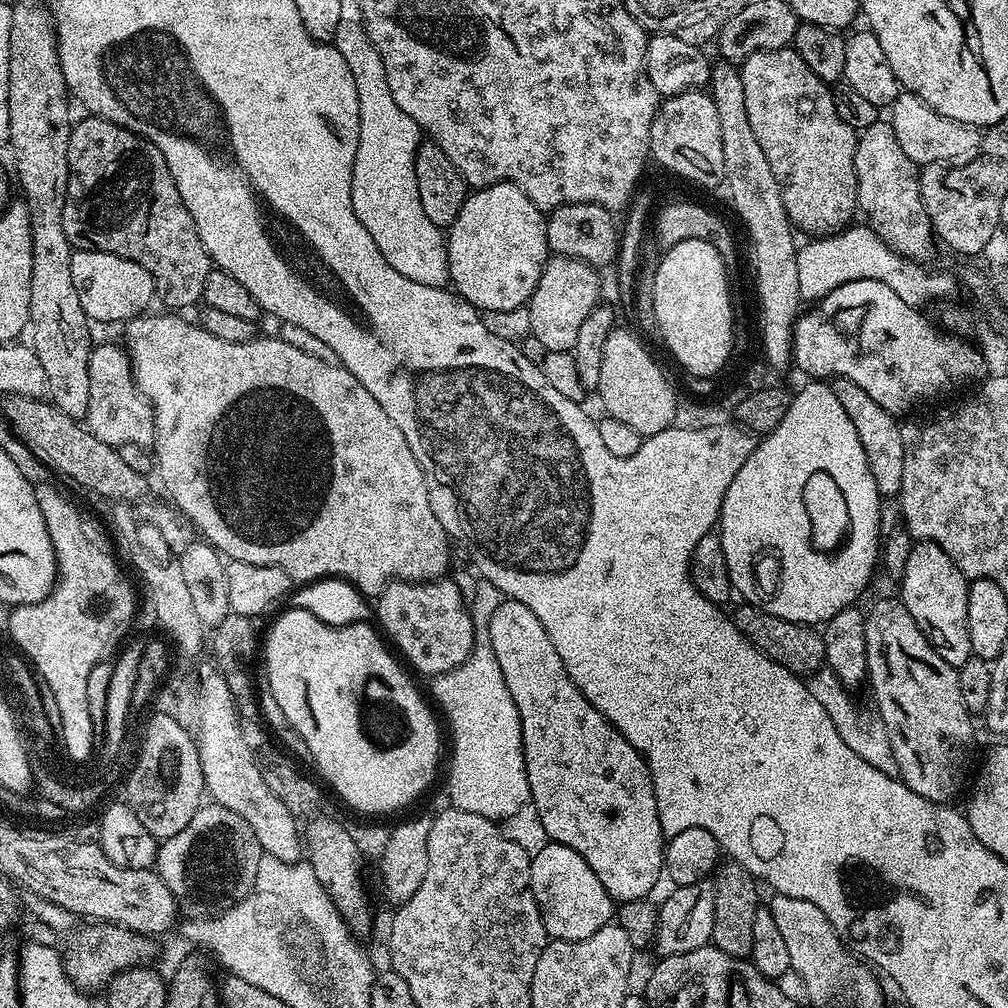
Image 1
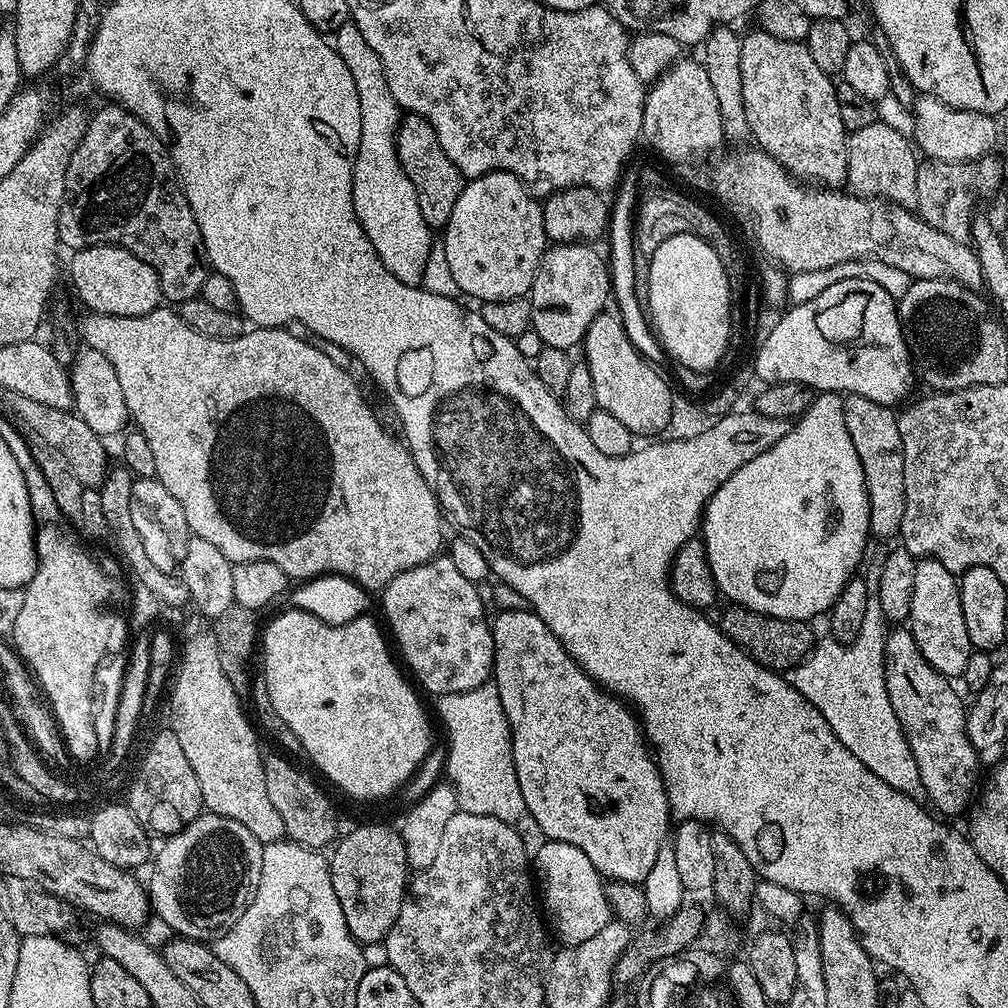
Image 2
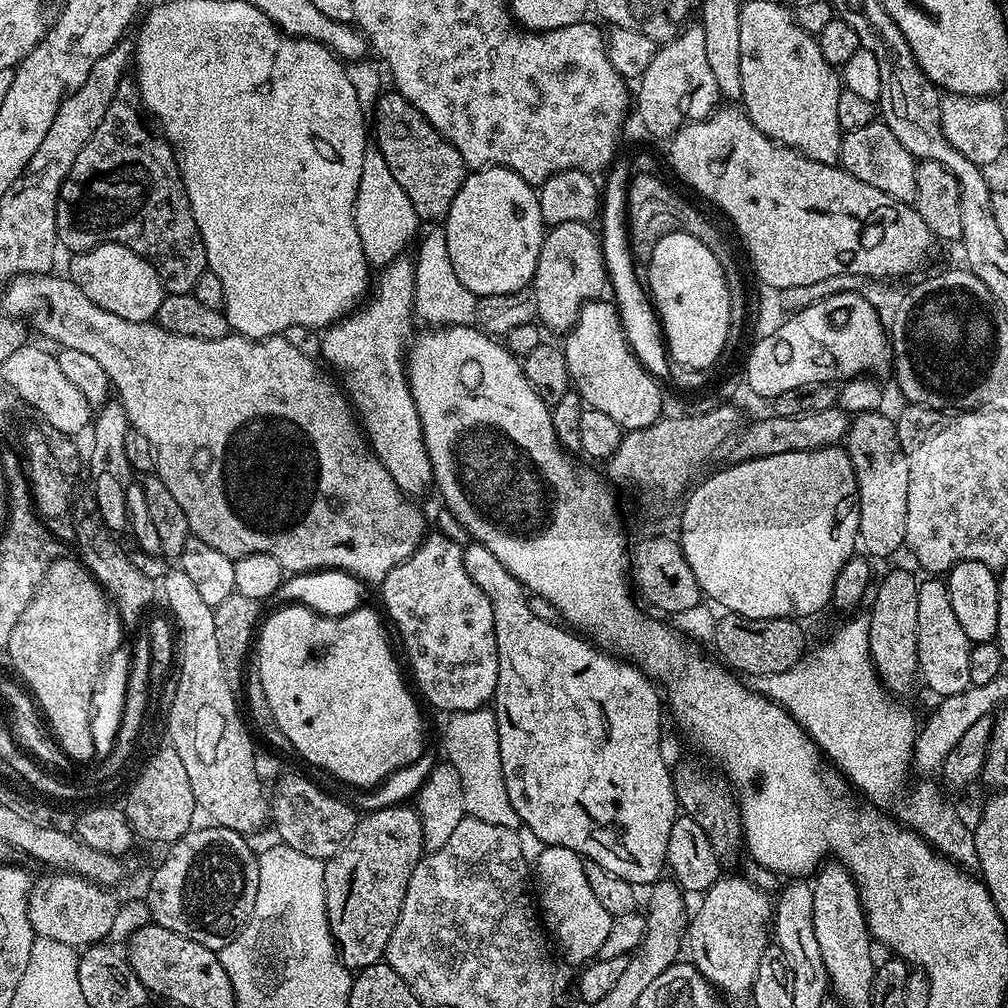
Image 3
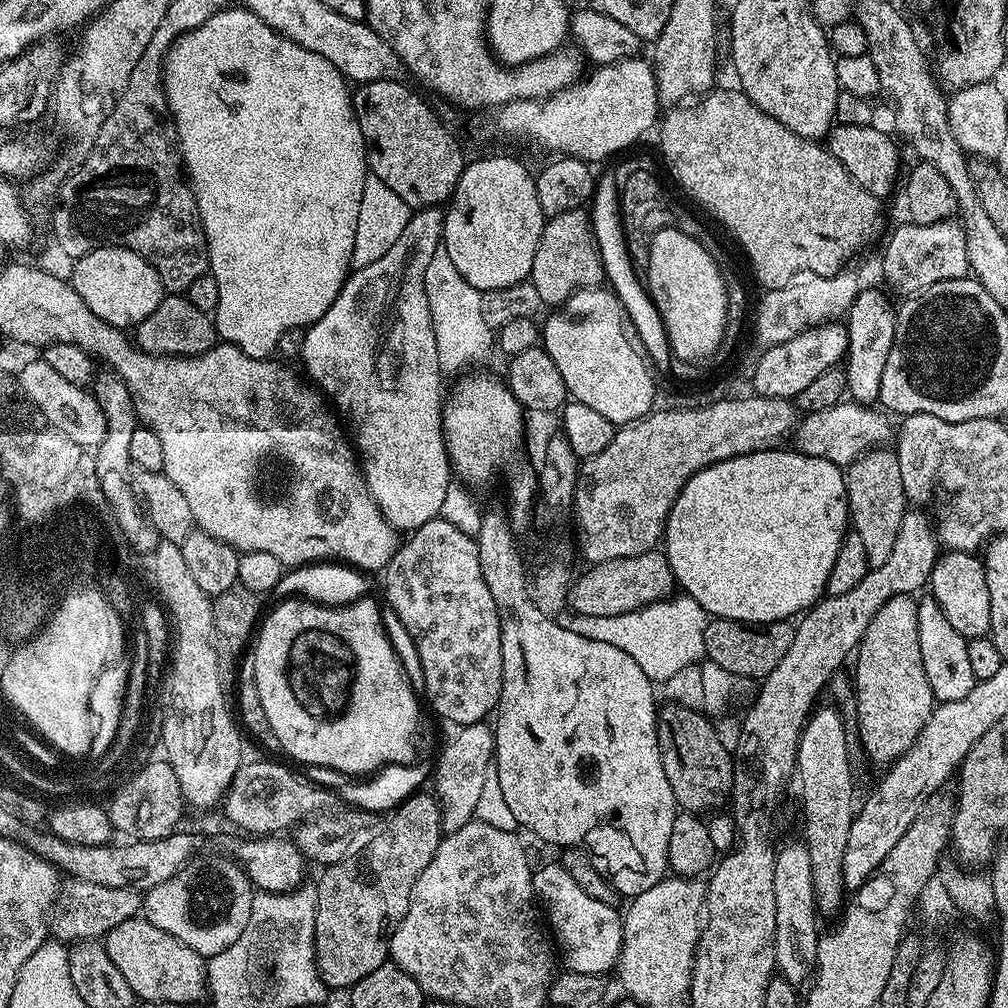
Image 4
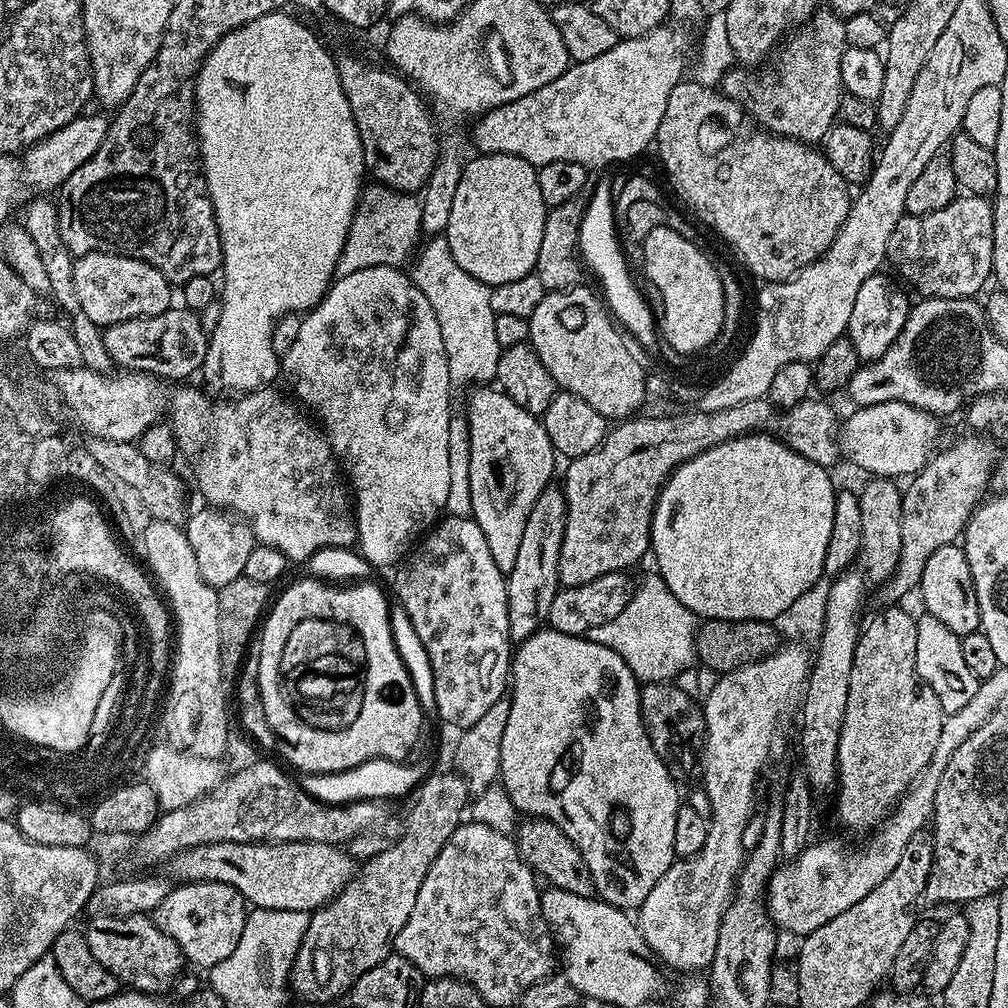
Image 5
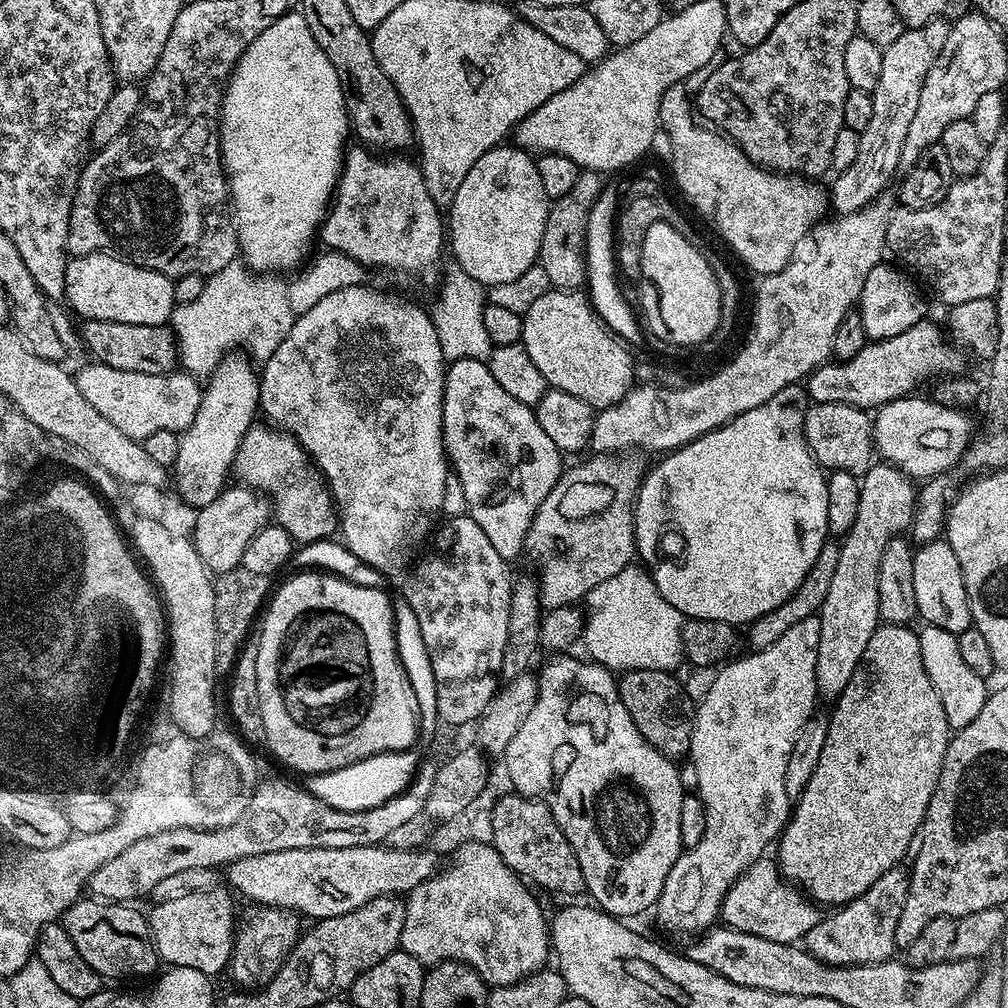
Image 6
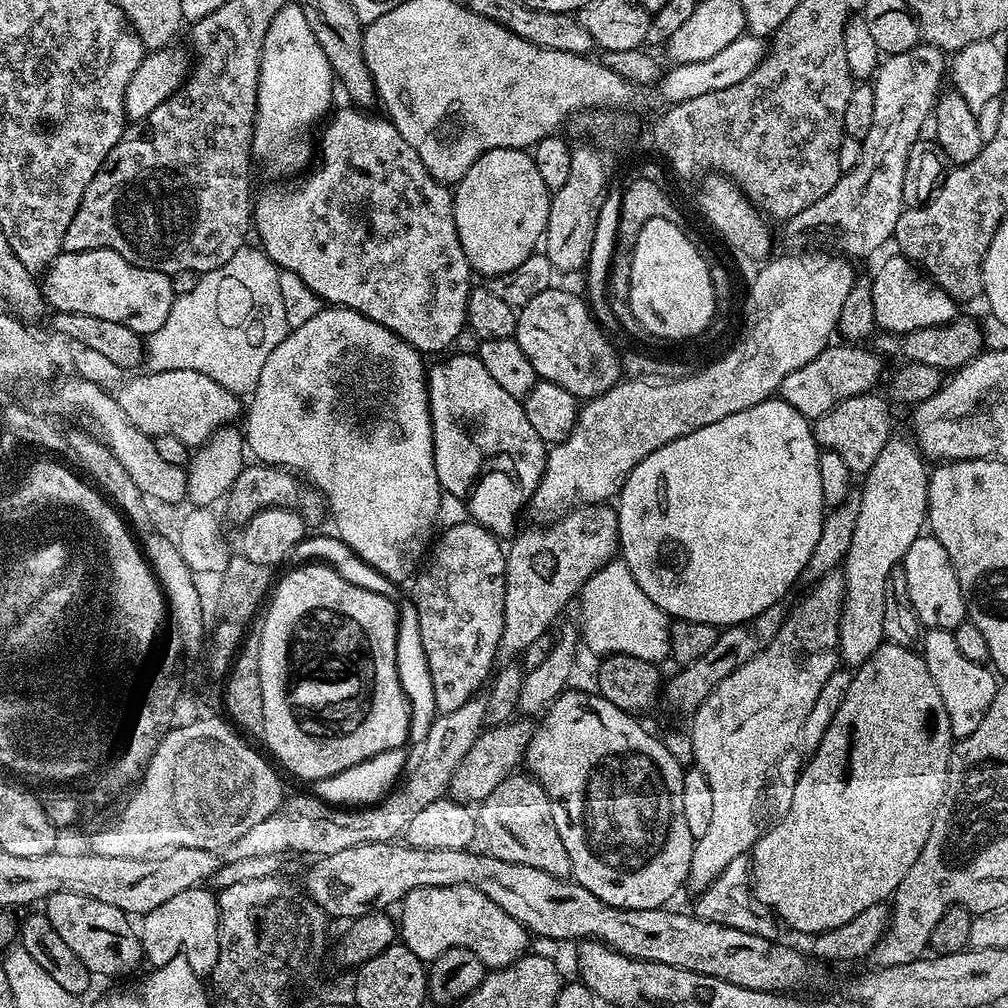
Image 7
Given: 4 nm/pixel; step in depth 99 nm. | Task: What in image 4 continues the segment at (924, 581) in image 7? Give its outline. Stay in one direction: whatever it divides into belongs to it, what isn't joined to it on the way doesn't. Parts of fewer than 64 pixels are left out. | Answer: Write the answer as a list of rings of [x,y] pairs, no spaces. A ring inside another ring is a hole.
[[[949,552],[937,555],[936,565],[930,581],[931,599],[942,606],[942,614],[946,614],[946,622],[958,630],[965,640],[976,640],[980,636],[988,636],[990,626],[990,590],[986,587],[986,570],[983,559],[976,552]]]

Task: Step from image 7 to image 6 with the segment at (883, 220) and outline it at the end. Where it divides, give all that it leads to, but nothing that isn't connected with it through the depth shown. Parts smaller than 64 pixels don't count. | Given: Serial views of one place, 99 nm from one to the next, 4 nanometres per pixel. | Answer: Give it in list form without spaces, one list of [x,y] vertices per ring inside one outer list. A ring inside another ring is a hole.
[[[947,19],[931,20],[926,22],[926,26],[908,28],[900,35],[898,42],[890,42],[890,46],[883,48],[882,75],[878,78],[878,86],[871,92],[874,115],[866,130],[860,133],[856,163],[839,173],[830,187],[833,213],[846,216],[851,212],[860,212],[866,205],[885,195],[884,187],[900,168],[906,133],[910,131],[910,122],[918,110],[918,98],[922,98],[922,82],[926,82],[926,74],[930,74],[930,66],[938,62],[942,46],[946,46],[949,27]]]

